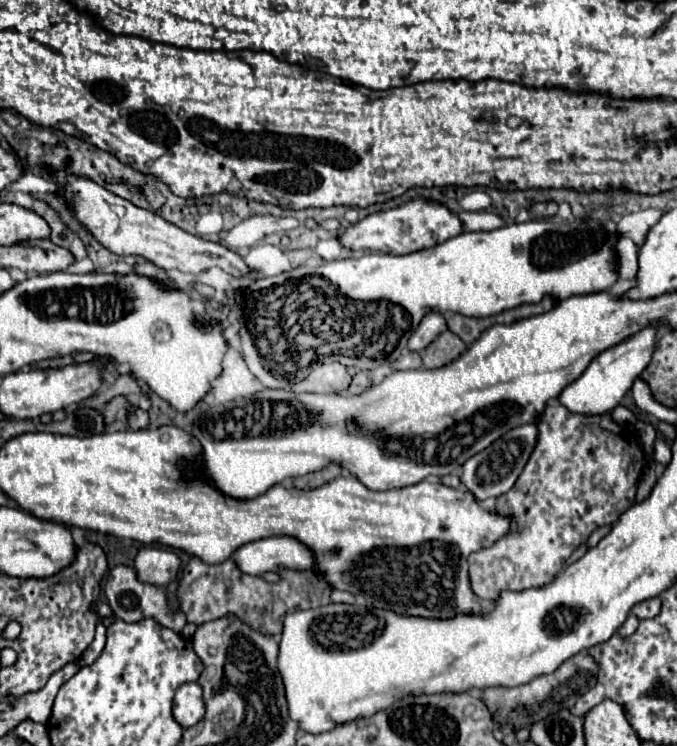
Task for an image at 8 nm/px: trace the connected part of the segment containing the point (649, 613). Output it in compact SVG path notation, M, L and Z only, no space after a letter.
M652 597L652 599L646 599L644 603L638 603L634 609L632 609L632 615L636 615L640 621L642 619L652 619L660 613L660 599L658 597Z

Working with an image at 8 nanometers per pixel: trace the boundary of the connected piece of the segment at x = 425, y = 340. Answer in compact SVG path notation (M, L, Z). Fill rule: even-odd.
M436 311L426 313L424 319L420 321L420 325L416 327L416 331L412 333L412 337L408 339L408 349L410 351L422 351L444 329L446 329L446 321L444 321L444 317L440 313L436 313Z

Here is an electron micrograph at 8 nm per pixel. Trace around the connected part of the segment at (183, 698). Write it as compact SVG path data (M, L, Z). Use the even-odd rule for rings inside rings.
M184 683L172 701L172 713L180 727L192 727L204 717L202 691L198 683Z

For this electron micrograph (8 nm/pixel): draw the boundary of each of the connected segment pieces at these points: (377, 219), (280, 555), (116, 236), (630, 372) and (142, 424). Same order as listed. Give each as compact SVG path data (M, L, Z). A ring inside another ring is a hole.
M414 199L402 207L380 211L374 215L368 215L366 219L358 221L356 225L350 225L340 237L340 245L350 249L350 251L360 251L360 249L374 249L380 253L412 253L418 249L434 247L450 237L456 237L462 233L462 223L454 213L450 213L444 205L430 203L424 199Z
M284 537L246 543L234 551L232 559L238 569L248 575L262 575L266 571L280 571L284 567L314 567L312 553L306 547L300 547L296 539Z
M58 173L56 181L66 191L76 193L76 199L68 201L68 203L74 207L78 221L106 249L110 249L116 255L140 255L140 257L148 259L150 263L154 263L156 267L160 267L164 271L178 269L182 273L202 273L202 271L208 271L212 267L220 267L222 271L226 271L228 275L232 275L236 279L242 279L252 271L236 251L230 251L228 247L224 247L220 243L206 241L206 239L202 239L198 235L190 235L186 231L178 229L176 225L164 221L156 213L140 209L140 207L132 205L130 201L106 191L104 187L92 183L90 179L68 179L68 175ZM112 205L122 205L126 209L124 217L118 217L112 211Z
M648 327L648 329L632 335L632 339L600 353L586 367L586 371L560 393L560 403L568 411L582 413L582 415L598 415L604 411L612 411L622 401L626 391L632 387L632 383L640 375L640 371L644 371L644 367L648 365L648 359L652 357L654 341L656 341L656 327Z
M136 409L136 413L132 413L128 417L128 421L130 421L130 429L134 429L134 431L136 429L148 429L148 425L150 425L150 417L142 409Z

